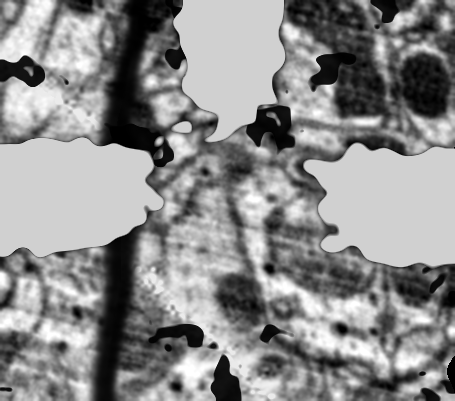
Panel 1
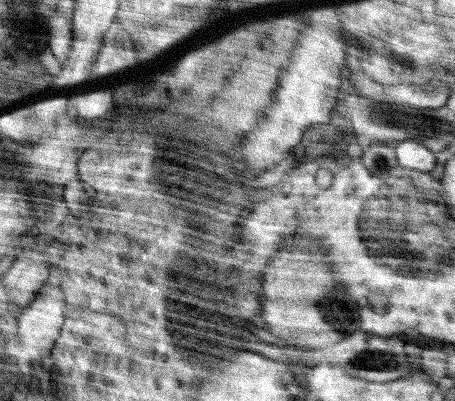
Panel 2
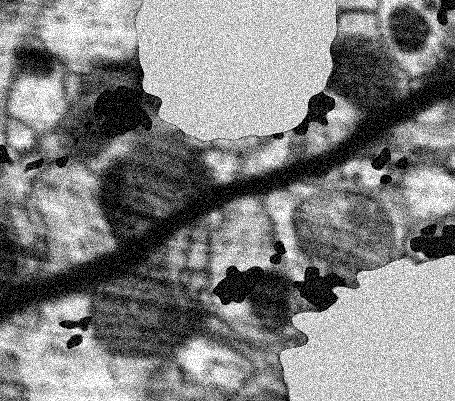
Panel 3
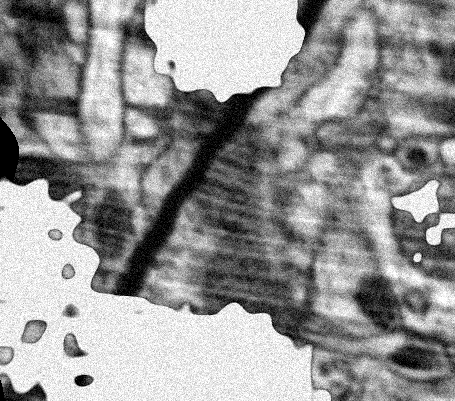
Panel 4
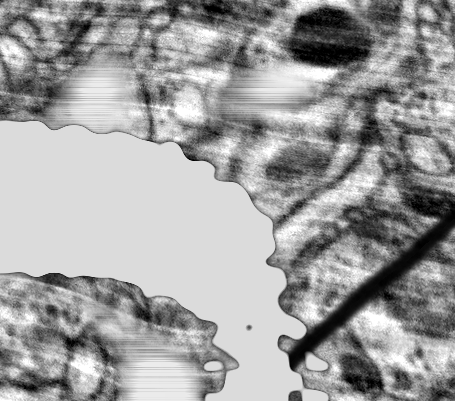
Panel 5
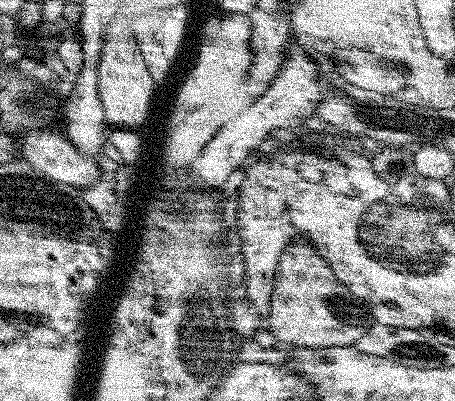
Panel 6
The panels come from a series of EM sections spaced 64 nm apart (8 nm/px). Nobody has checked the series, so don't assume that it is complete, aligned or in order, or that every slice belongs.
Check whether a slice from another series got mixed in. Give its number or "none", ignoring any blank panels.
none

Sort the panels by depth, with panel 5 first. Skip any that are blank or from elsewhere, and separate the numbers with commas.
5, 6, 2, 4, 1, 3

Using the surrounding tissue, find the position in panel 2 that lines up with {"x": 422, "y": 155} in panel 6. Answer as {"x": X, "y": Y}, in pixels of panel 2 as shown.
{"x": 402, "y": 150}

